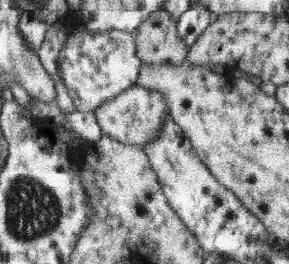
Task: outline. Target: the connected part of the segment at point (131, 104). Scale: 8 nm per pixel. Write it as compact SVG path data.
M137 84L125 93L111 98L110 101L99 106L94 114L103 135L111 136L113 139L118 139L119 142L127 145L139 146L145 149L146 145L156 142L155 140L159 138L169 111L167 111L167 99L161 91Z

